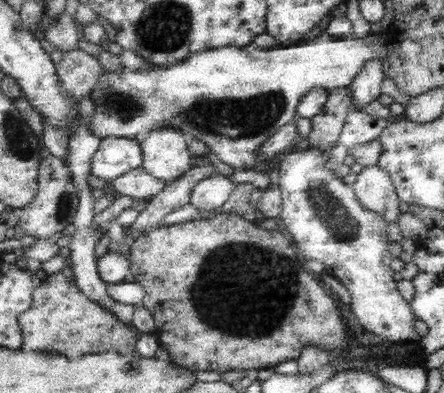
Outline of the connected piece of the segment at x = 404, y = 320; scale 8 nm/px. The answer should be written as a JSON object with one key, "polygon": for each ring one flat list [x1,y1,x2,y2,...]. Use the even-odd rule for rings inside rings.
{"polygon":[[351,110,345,118,337,145,329,151,318,151,310,146,303,151,290,148,282,153,278,162,282,201,279,215,292,234,304,264,310,260,323,262,326,273,336,277,350,290,352,310,366,331,398,343,420,343,423,338,414,326,417,316,410,303,399,293,398,281,392,277,394,271,389,267,393,258,386,229,389,222,378,213,364,209,362,203,356,201,358,197,354,187,344,183,334,171,344,164,350,148,377,140,386,124,402,118,403,115,395,117,392,113,380,118,364,111]]}

